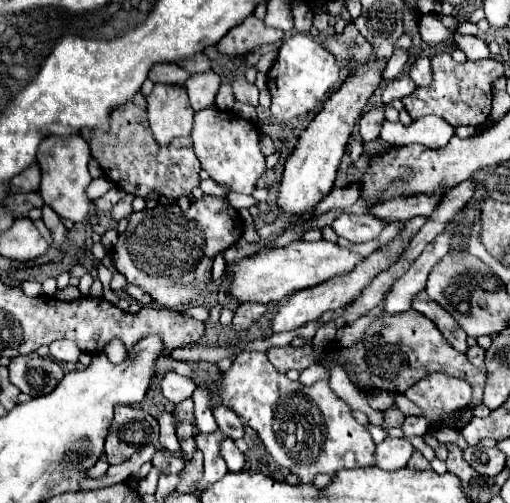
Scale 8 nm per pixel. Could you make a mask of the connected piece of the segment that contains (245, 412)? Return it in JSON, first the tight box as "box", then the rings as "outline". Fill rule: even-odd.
{"box":[206,352,374,484],"outline":[[[240,352],[228,372],[214,374],[206,386],[218,392],[220,402],[236,412],[242,420],[248,420],[248,426],[258,434],[258,438],[264,442],[268,454],[274,458],[274,462],[294,476],[298,476],[298,484],[312,484],[318,474],[328,474],[334,478],[338,470],[342,468],[356,468],[356,466],[374,466],[374,440],[366,428],[366,424],[360,424],[352,408],[334,394],[328,380],[320,380],[312,386],[304,386],[300,382],[288,380],[284,374],[280,374],[270,360],[262,352]]]}

